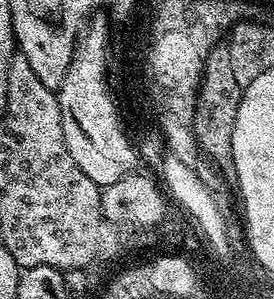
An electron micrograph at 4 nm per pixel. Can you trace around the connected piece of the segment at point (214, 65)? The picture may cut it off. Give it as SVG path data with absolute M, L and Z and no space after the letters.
M219 42L206 58L193 107L192 130L195 132L200 150L211 159L213 165L223 175L225 182L229 184L235 183L237 176L237 169L234 168L233 138L242 94L243 87L238 84L234 72L231 71L227 43Z

